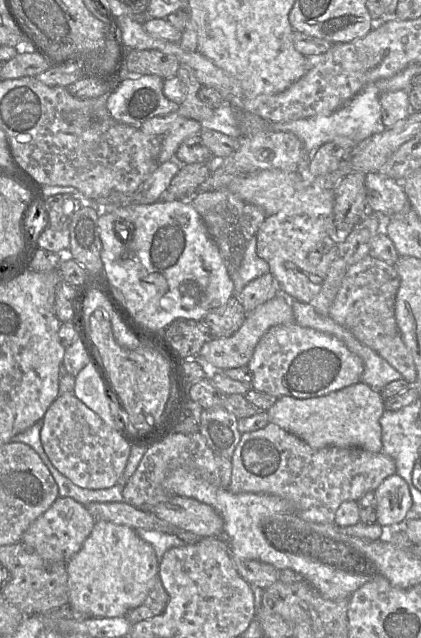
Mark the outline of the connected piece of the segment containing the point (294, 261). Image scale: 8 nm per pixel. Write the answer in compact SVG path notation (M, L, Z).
M270 215L266 216L256 233L256 251L268 263L269 273L279 283L280 294L290 300L311 303L320 292L329 268L337 257L341 236L332 216Z

